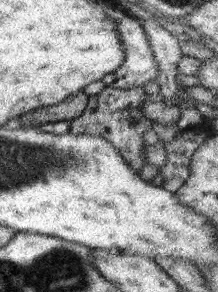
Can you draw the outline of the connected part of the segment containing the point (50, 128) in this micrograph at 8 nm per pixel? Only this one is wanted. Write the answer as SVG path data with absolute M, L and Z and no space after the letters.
M105 86L100 93L89 96L87 108L80 117L66 122L40 124L37 128L56 135L88 134L107 139L120 152L124 161L128 162L134 171L139 172L145 165L143 149L146 142L143 133L151 128L151 121L143 114L145 97L143 86L128 89Z

